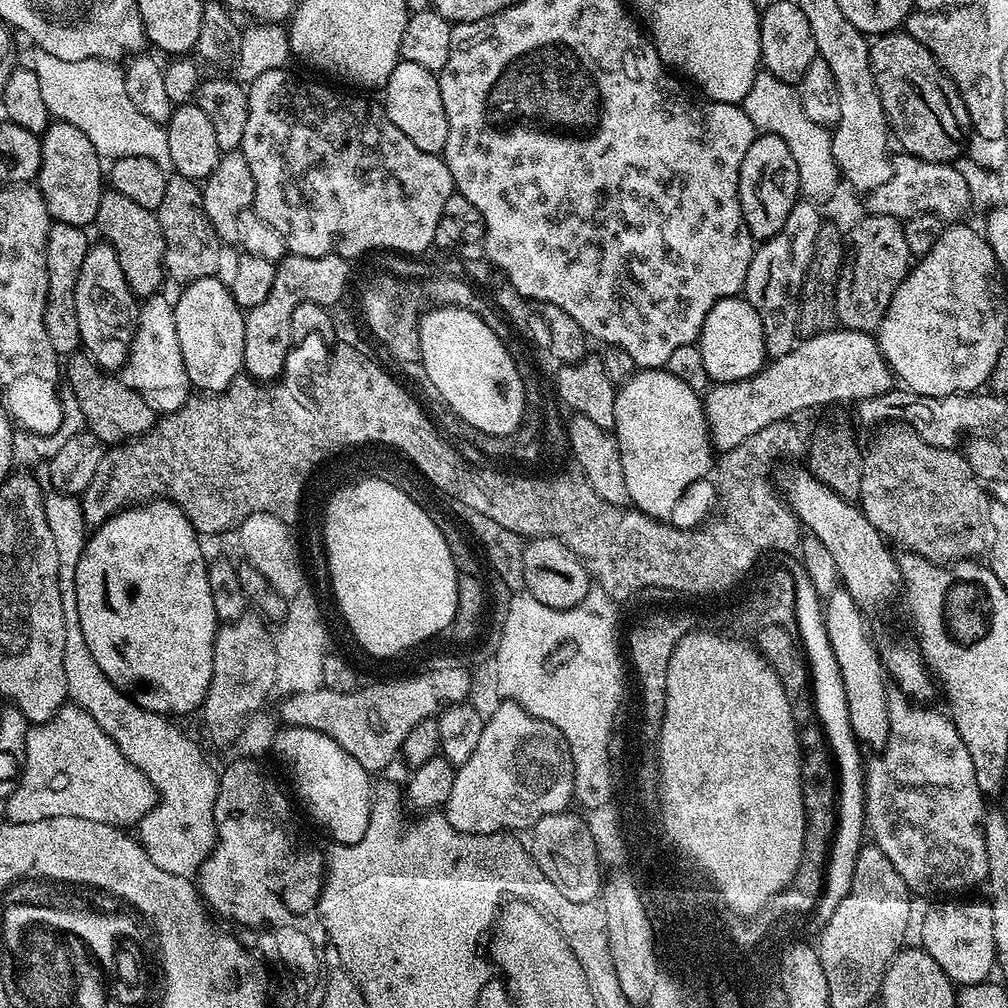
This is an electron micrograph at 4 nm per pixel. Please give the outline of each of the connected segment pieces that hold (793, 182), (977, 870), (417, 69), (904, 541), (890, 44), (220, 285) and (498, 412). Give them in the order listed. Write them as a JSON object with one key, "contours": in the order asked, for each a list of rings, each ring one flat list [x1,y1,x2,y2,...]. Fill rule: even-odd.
{"contours":[[[757,135,750,150,746,150,746,158,742,158,738,182,742,218,753,241,763,242,771,236,777,236,786,223,786,218,790,218,790,210,794,210,799,196,798,166,794,162,794,154,790,154,790,146,786,146,786,142,782,142,782,138,777,136]],[[899,690,889,691,888,694,888,713,890,714,890,734,888,735,888,741,884,743,884,747,879,749,877,758,866,772,866,783,864,786,864,819,866,821,866,832,870,837,871,843,878,846,878,850,882,850,882,854,886,854,886,858,890,858,890,862,894,866,894,870,898,870,898,874,902,874,902,882,906,882,908,891,915,894,917,897,920,896,936,896,939,892,954,892,950,894,960,894,963,888,976,888,985,883,988,879,988,867,986,866,986,838,984,837,984,813,986,811,986,797,983,792,978,790,978,782,974,779,974,762,970,762,970,754,966,751,966,746,962,742,962,738,958,738,958,730,952,725,951,719,943,711,935,712,932,706,925,706,923,703,915,700,908,699,903,692]],[[401,60,394,66,388,83,382,89,382,107,384,113,418,146,418,150,443,153,446,146,446,106,442,106,442,90,437,73,426,70,426,66,418,66,418,62]],[[885,425,877,432,872,444,869,448,867,445,864,452,858,507,880,531,880,535,893,545,901,544,901,549,935,564,954,564,958,560,983,557,990,543,989,501,984,500,985,485,969,466,967,457,963,453,958,454,957,449,930,446,908,425]],[[897,30,875,37,868,49,868,57,882,110,888,119,891,135,895,139,897,136,904,147,901,149,907,155,939,164,950,164,963,157,973,135,970,114,967,113,966,102,962,102,962,94,956,89,951,78,940,69,940,63,934,58,934,54,930,54,930,50,922,46,922,42,914,42,908,32]],[[219,275,198,278,198,282,183,285,181,292,184,293,174,300,174,326,178,329,178,346,182,346,182,362,186,362,188,383,204,394,225,392,244,367,245,313,234,302,227,283,220,279]],[[449,304,429,307,419,317,418,323,419,363,424,364,424,372,428,375,433,390,452,407,453,414,484,436,510,436,519,432,520,425,524,422,524,387,508,346,501,342,498,334,494,334,494,330,490,330,490,326,486,326,486,322,478,314]]]}

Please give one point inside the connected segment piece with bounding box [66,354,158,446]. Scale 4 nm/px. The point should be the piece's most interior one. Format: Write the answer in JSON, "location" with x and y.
{"location":[115,412]}

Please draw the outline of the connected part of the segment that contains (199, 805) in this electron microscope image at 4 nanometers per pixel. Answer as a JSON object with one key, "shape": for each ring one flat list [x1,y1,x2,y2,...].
{"shape":[[52,490,45,495,44,509,46,522,50,522,50,534,54,534,54,546,58,549,58,594,62,594,62,614,66,614,66,654,62,654,62,666,66,670,68,700,82,710,86,710,86,714,90,714,94,722,98,722,98,726,102,726,102,730,110,734,118,750,122,750,122,754,126,754,129,762,138,766,138,770,142,770,142,774,146,774,148,781,156,787,158,797,156,805,141,818,138,825,138,839,146,850,150,862,154,862,154,866,158,866,161,870,166,870,166,874,195,877,200,871,202,862,216,845,216,822,212,811,216,805,216,791,220,785,217,769,212,769,204,761,203,750,182,729,175,728,172,725,175,723,169,717,138,706,129,696,124,695,109,682,102,674,102,670,98,670,98,662,94,662,94,654,90,654,86,646,86,637,82,634,82,622,78,622,76,567,86,539,86,525,79,499,75,495]]}

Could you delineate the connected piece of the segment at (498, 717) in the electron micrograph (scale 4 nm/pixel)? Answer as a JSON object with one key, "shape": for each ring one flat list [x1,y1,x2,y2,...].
{"shape":[[504,698,501,699,500,705,494,714,485,719,482,738,478,741,478,750,474,750,474,754,470,754,470,758,466,758,466,762,456,768,454,787,450,789,450,798,442,811,447,816,450,826,454,826,454,830,458,830,459,832,465,832,466,834,490,834,491,832,515,833,517,830,520,830,516,828,531,829,532,825,538,823,546,814,565,811,573,803,573,790,574,766,572,765,572,755,570,754,568,743,562,734,562,730,558,730,558,726,550,726,550,722,546,722,542,718,534,718,522,705]]}

